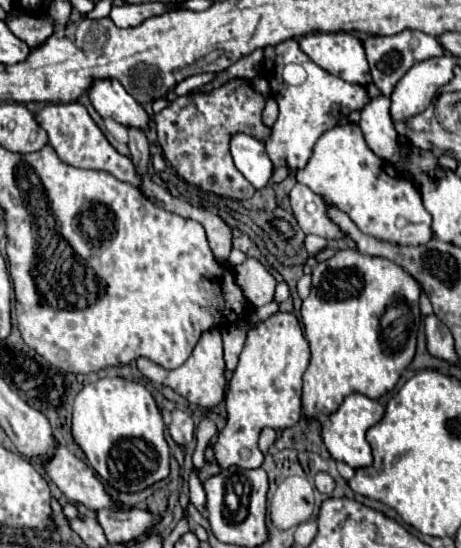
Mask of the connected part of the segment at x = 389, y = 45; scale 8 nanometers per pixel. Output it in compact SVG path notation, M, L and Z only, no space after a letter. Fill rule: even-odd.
M404 30L400 34L394 36L370 36L364 40L364 50L366 50L366 58L370 64L370 72L374 78L374 84L380 88L380 92L384 96L390 96L396 82L418 62L426 60L426 58L436 58L436 56L444 56L444 48L440 48L440 42L436 36L418 32L418 30Z

